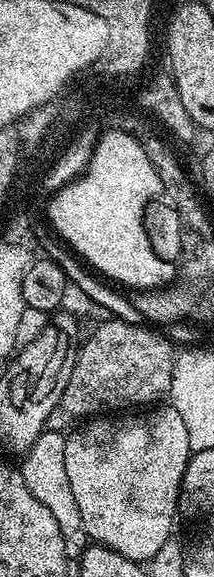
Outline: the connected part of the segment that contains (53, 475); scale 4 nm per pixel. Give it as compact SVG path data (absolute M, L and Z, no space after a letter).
M51 428L46 429L39 440L32 445L32 448L25 452L21 460L23 464L20 463L19 469L32 495L50 509L51 516L54 516L55 522L59 524L60 532L63 535L66 559L77 560L80 559L82 552L89 545L89 539L86 536L86 530L83 528L83 518L79 513L79 508L75 505L75 496L71 493L67 468L64 467L66 435L52 430Z

